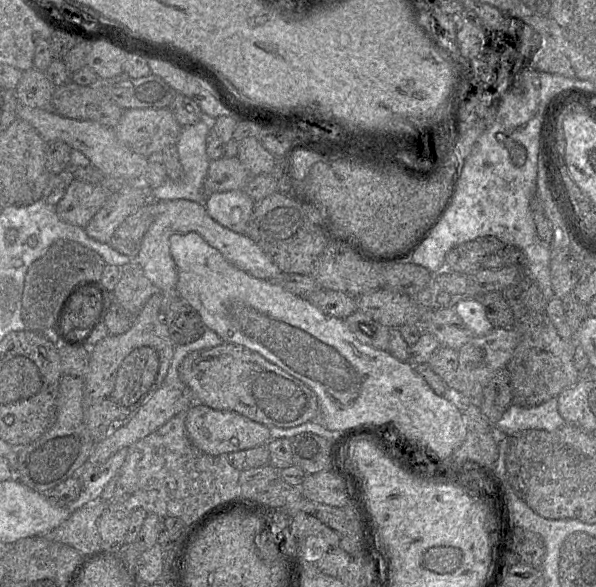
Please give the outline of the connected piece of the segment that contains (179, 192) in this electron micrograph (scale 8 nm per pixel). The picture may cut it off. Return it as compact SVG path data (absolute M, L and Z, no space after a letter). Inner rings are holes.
M206 118L196 124L182 127L176 148L184 170L184 178L181 182L173 182L167 178L160 187L148 190L150 200L204 202L204 180L211 162L206 152L209 130L210 121Z

